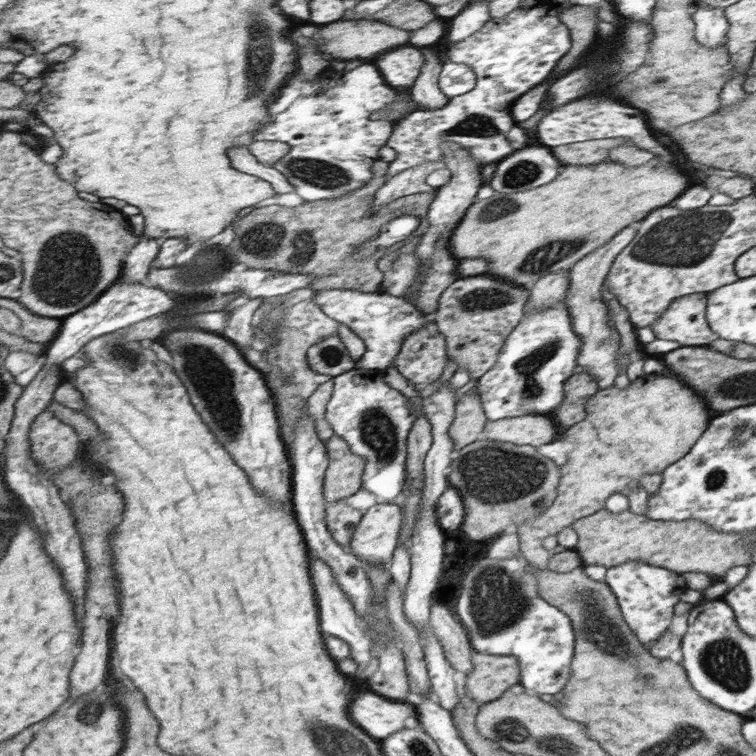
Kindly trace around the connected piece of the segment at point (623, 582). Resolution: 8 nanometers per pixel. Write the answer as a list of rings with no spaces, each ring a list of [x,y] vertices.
[[[628,561],[608,568],[605,583],[611,588],[621,606],[625,621],[647,648],[653,646],[660,636],[670,628],[674,615],[674,605],[680,602],[682,592],[688,584],[680,573],[654,566],[646,561]]]

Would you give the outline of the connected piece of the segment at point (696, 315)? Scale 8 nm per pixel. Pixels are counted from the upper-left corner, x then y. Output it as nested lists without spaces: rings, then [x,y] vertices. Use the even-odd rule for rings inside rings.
[[[686,294],[678,298],[660,321],[650,326],[655,338],[678,342],[681,347],[710,347],[719,337],[708,324],[706,308],[707,294]]]

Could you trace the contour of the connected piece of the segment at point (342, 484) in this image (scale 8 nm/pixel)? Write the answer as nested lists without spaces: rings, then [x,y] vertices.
[[[332,435],[325,441],[329,466],[324,473],[322,492],[328,504],[352,496],[364,486],[366,460],[353,453],[345,439]]]

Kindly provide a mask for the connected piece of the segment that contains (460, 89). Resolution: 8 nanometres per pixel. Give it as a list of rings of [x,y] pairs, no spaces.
[[[444,61],[439,75],[439,87],[450,99],[470,92],[478,78],[472,67],[464,63]]]

